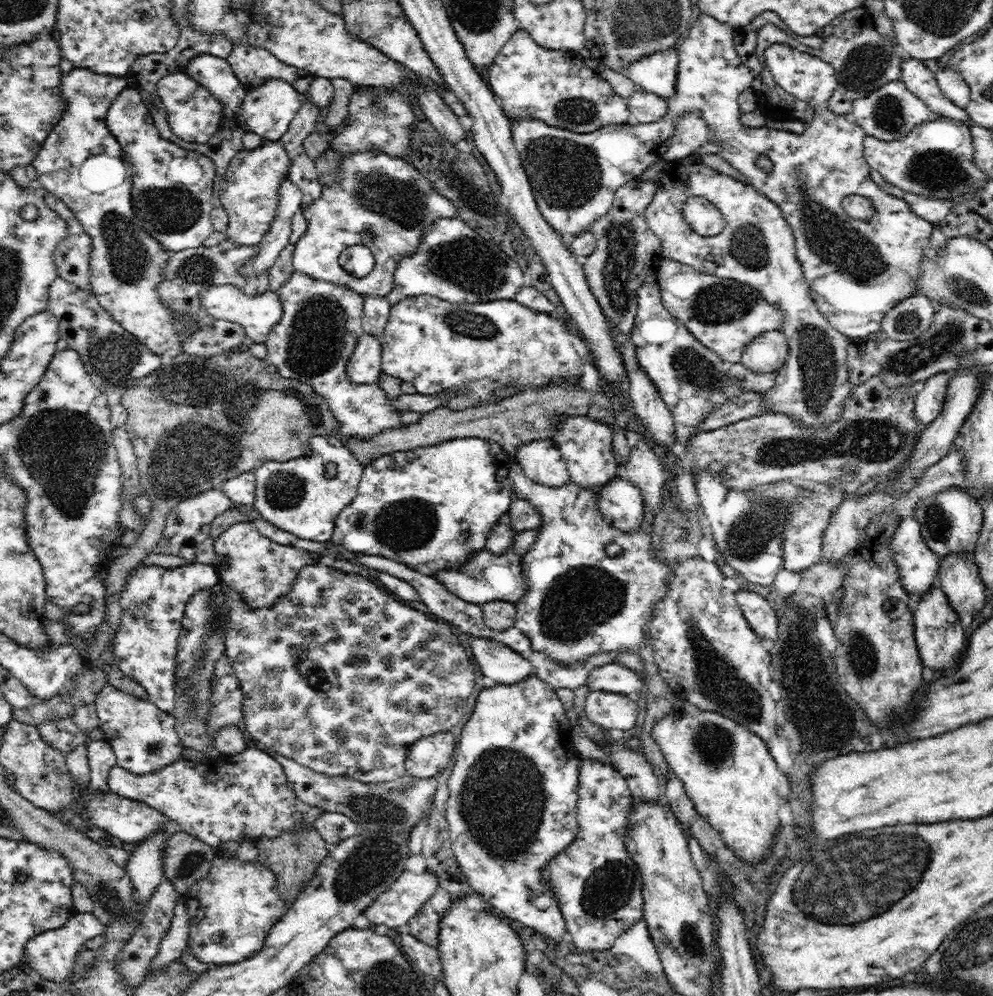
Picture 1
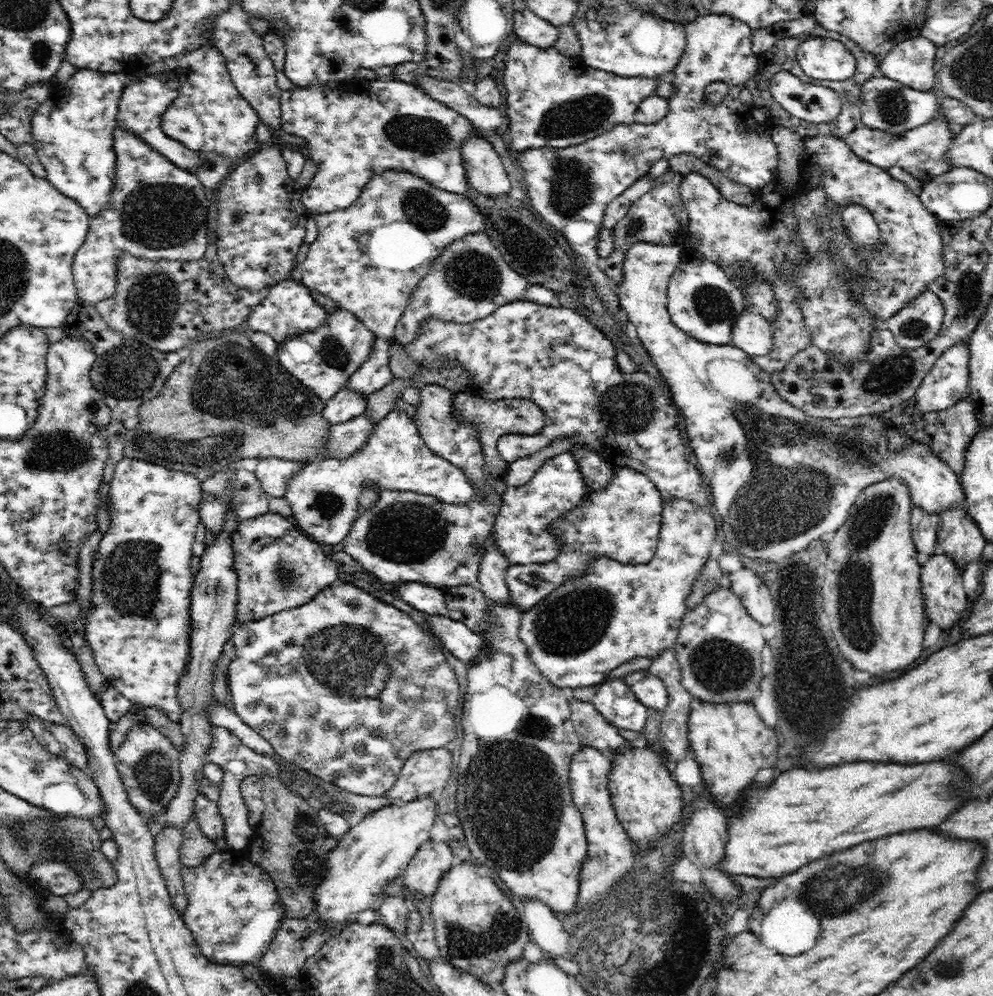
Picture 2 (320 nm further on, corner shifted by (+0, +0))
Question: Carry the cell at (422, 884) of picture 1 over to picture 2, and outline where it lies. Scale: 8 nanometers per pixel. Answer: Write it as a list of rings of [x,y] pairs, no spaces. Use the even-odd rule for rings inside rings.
[[[429,839],[410,859],[401,876],[412,895],[434,896],[442,876],[453,865],[452,851],[447,841]]]

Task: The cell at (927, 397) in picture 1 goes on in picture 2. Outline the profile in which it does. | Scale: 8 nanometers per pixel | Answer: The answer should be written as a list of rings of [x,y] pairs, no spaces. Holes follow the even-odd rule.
[[[968,341],[956,343],[936,360],[912,399],[922,412],[939,411],[969,398]]]

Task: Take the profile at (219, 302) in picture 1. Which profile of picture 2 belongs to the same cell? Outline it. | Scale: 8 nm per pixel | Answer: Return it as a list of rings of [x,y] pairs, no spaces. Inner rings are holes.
[[[288,278],[270,287],[266,299],[252,308],[247,322],[253,331],[266,332],[266,335],[273,337],[277,345],[282,345],[291,337],[315,332],[321,328],[326,322],[326,310],[312,298],[311,290],[302,282]]]

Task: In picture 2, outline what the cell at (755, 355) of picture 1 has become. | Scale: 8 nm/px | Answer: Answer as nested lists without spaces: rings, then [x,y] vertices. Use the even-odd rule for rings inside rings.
[[[751,306],[746,307],[733,323],[731,344],[751,357],[767,355],[773,347],[774,330],[771,322]]]

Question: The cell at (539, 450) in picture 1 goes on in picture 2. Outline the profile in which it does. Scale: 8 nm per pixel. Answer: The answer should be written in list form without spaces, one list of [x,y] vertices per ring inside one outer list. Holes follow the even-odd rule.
[[[571,451],[548,458],[529,481],[520,486],[508,486],[504,491],[491,533],[498,551],[502,551],[511,565],[546,563],[556,559],[563,552],[559,551],[561,543],[550,531],[550,524],[580,506],[591,492]]]

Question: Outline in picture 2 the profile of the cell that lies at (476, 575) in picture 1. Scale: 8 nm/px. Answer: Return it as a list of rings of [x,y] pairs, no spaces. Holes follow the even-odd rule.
[[[613,468],[612,480],[602,490],[592,491],[587,500],[580,506],[574,508],[574,512],[558,518],[550,524],[550,531],[560,541],[563,554],[556,559],[546,563],[513,564],[506,568],[506,584],[510,589],[511,603],[516,604],[520,610],[526,611],[544,600],[550,592],[556,590],[570,576],[582,576],[588,570],[588,562],[600,556],[607,556],[612,560],[621,562],[624,566],[636,566],[646,564],[654,558],[659,541],[660,528],[662,524],[661,492],[656,485],[641,472],[632,468]]]

